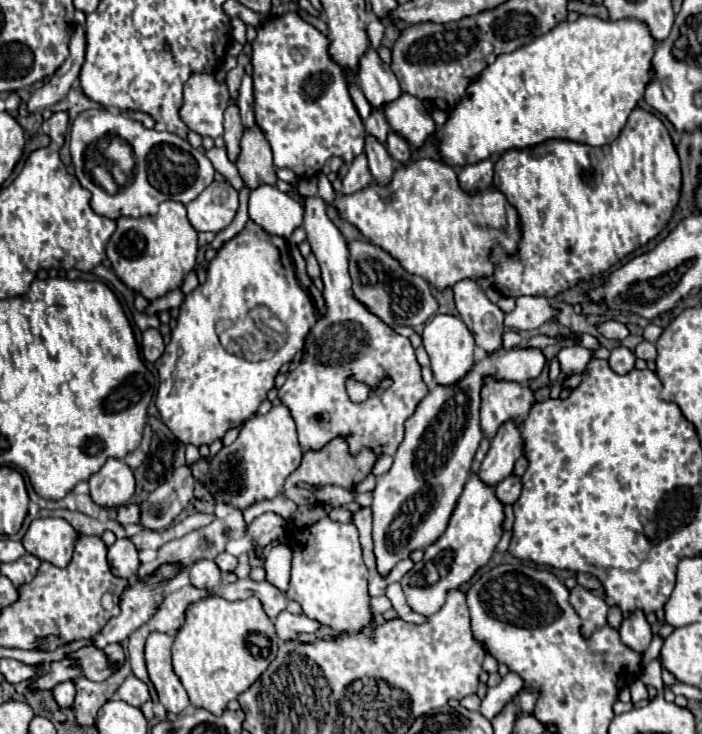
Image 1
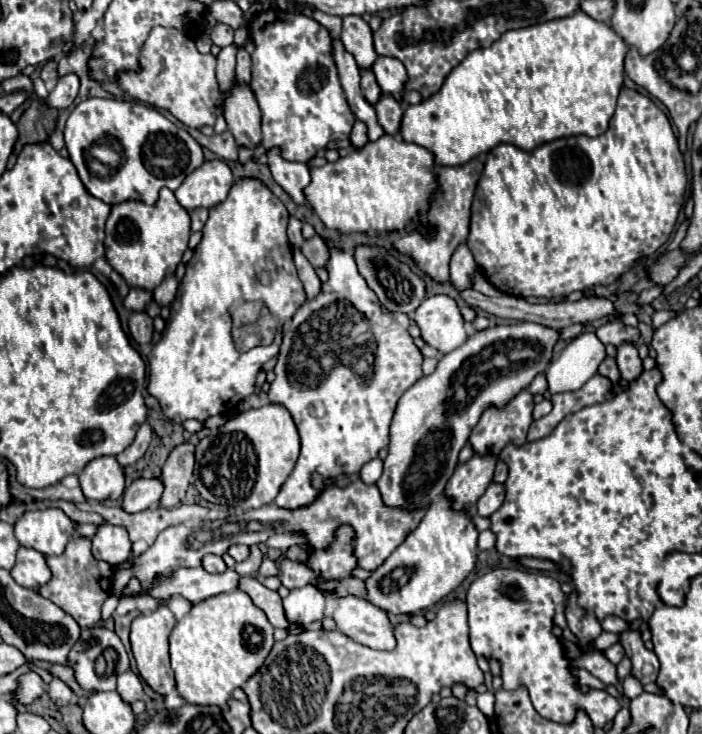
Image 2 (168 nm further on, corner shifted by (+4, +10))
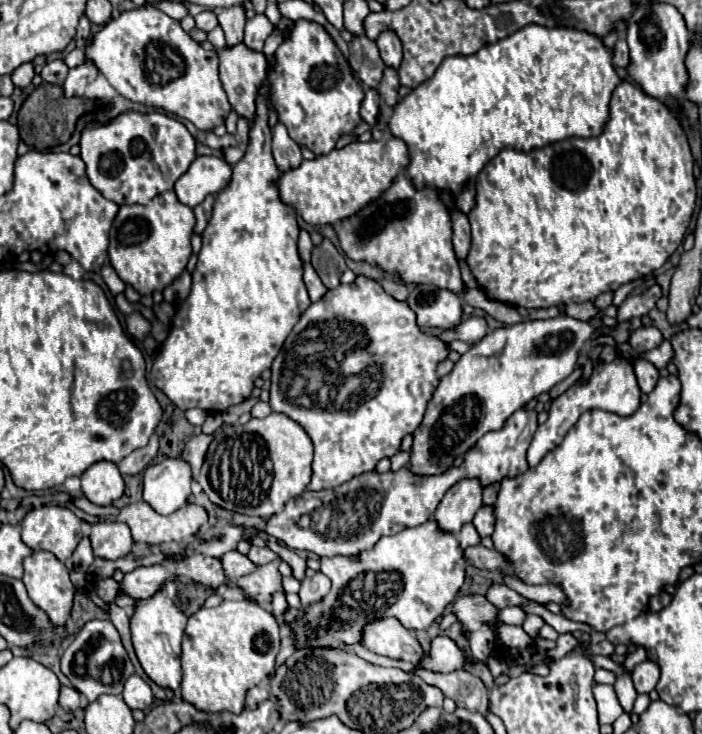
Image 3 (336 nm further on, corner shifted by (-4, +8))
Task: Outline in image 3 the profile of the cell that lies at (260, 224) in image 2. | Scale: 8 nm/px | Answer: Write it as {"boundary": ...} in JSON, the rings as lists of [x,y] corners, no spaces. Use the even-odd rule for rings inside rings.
{"boundary":[[[264,80],[264,84],[260,86],[260,94],[256,96],[256,118],[250,126],[250,132],[248,132],[248,146],[246,146],[246,152],[242,156],[242,160],[238,164],[234,164],[232,168],[232,176],[230,176],[230,182],[224,190],[220,190],[220,194],[216,196],[216,202],[214,202],[214,212],[212,212],[212,218],[206,226],[206,230],[202,232],[202,250],[198,254],[198,264],[196,264],[196,270],[192,272],[192,290],[188,294],[188,298],[182,302],[180,310],[176,310],[176,316],[172,320],[172,326],[170,326],[170,334],[168,338],[164,340],[164,344],[160,346],[158,350],[158,356],[154,360],[154,366],[152,366],[152,380],[154,384],[180,408],[180,410],[188,410],[188,408],[202,408],[206,412],[224,412],[226,408],[230,408],[230,404],[240,404],[244,402],[252,388],[254,388],[254,380],[266,370],[272,366],[272,360],[274,356],[278,354],[280,346],[284,344],[286,336],[290,334],[290,330],[294,328],[294,324],[298,322],[300,314],[310,306],[310,298],[308,298],[308,292],[306,292],[306,286],[302,282],[302,260],[298,256],[298,250],[296,250],[296,242],[298,242],[298,224],[296,224],[296,212],[286,206],[280,196],[278,196],[278,188],[276,188],[276,178],[280,174],[278,166],[274,164],[274,158],[272,158],[272,150],[270,150],[270,144],[272,144],[272,128],[268,126],[268,98],[270,98],[270,86],[268,86],[268,80]]]}

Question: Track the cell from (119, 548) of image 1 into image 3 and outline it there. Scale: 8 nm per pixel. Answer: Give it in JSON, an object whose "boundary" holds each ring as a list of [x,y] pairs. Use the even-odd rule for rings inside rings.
{"boundary":[[[98,522],[90,528],[90,544],[94,550],[94,556],[106,558],[106,560],[118,560],[132,552],[134,540],[130,536],[128,526],[120,522]]]}

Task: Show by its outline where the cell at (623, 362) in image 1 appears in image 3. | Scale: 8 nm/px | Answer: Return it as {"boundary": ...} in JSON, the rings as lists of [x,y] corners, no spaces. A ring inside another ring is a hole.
{"boundary":[[[640,358],[640,360],[636,362],[636,366],[634,366],[634,372],[636,372],[636,378],[638,378],[640,390],[642,390],[644,394],[650,394],[650,392],[654,390],[654,386],[656,386],[658,378],[660,378],[658,370],[654,368],[654,364],[650,364],[650,362],[646,362],[646,360]]]}

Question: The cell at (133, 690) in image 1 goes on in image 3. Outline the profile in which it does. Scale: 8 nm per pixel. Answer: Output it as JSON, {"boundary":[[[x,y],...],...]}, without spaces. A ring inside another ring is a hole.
{"boundary":[[[132,674],[132,676],[126,680],[122,696],[124,696],[124,702],[126,702],[132,710],[134,710],[134,708],[146,710],[146,708],[152,704],[152,700],[154,700],[154,694],[152,694],[150,686],[148,686],[138,674]]]}

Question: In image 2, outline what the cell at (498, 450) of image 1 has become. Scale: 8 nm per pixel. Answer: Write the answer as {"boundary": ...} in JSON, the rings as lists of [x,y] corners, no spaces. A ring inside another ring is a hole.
{"boundary":[[[476,452],[468,462],[456,466],[444,490],[446,496],[452,496],[456,510],[470,508],[478,502],[478,498],[484,494],[484,490],[494,478],[496,462],[498,456],[494,452],[486,452],[486,454]]]}

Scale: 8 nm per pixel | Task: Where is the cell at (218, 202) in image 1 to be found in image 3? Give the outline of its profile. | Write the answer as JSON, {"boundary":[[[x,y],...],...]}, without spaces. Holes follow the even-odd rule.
{"boundary":[[[196,156],[192,166],[176,180],[178,200],[190,208],[200,204],[208,194],[218,194],[230,180],[232,168],[218,156]]]}

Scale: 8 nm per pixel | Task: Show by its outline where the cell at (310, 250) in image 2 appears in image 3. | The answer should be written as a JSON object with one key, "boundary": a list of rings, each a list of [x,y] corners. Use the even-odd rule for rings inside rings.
{"boundary":[[[324,238],[322,244],[312,250],[312,266],[328,290],[340,284],[340,276],[346,270],[344,256],[328,238]]]}

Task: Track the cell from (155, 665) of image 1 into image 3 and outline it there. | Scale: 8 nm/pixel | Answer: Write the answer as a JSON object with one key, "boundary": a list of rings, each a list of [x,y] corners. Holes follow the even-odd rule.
{"boundary":[[[172,580],[164,582],[164,586],[146,600],[138,600],[134,614],[130,616],[130,626],[132,626],[132,644],[136,650],[136,656],[148,674],[150,680],[154,680],[162,688],[178,690],[180,688],[180,646],[182,646],[182,636],[184,636],[184,626],[188,622],[188,616],[196,610],[200,610],[206,602],[208,596],[212,596],[216,590],[204,584],[194,584],[194,582],[182,582],[182,580]]]}

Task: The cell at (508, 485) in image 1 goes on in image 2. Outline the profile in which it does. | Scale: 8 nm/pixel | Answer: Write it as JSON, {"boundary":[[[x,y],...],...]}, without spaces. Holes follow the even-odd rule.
{"boundary":[[[492,482],[486,492],[480,496],[480,500],[476,502],[478,514],[480,516],[492,516],[492,512],[496,512],[496,508],[500,508],[500,504],[504,502],[504,484]]]}

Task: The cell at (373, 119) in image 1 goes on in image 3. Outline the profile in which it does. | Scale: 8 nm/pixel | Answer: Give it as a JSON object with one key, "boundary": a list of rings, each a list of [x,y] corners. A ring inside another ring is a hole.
{"boundary":[[[352,36],[348,42],[348,62],[354,68],[354,72],[360,76],[364,86],[376,88],[382,72],[384,72],[384,62],[378,54],[378,46],[374,40],[368,36]]]}

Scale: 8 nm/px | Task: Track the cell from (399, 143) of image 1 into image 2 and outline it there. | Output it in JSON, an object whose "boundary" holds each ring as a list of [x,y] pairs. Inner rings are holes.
{"boundary":[[[382,94],[380,100],[378,100],[378,104],[374,108],[376,108],[378,120],[380,120],[380,126],[384,128],[384,132],[396,136],[400,132],[400,120],[404,116],[402,106],[392,96]]]}

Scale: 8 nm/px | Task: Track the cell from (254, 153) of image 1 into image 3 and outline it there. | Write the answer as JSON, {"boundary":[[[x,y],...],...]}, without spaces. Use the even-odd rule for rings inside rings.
{"boundary":[[[244,42],[236,46],[222,46],[216,54],[220,58],[220,82],[232,108],[252,122],[258,88],[266,78],[266,56],[262,52],[248,50]]]}

